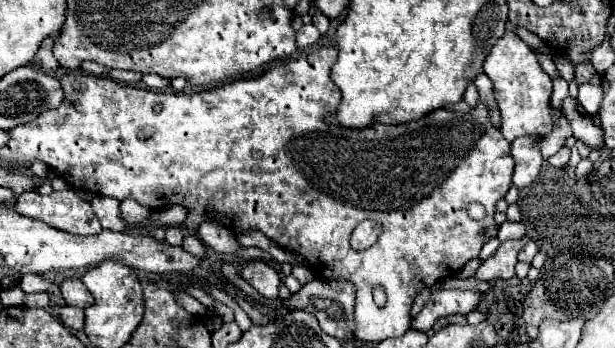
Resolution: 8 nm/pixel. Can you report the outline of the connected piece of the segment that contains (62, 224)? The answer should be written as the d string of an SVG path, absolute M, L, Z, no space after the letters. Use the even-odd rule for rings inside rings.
M72 190L52 192L50 196L42 196L38 192L24 192L18 198L16 212L34 220L42 220L44 224L68 234L90 236L102 230L92 206L78 198Z

